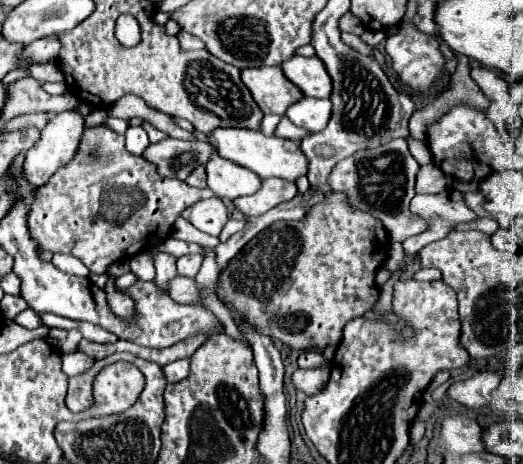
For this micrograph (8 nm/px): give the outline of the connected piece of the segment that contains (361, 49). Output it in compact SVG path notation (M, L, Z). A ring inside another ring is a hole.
M341 32L341 38L343 38L345 44L351 46L351 48L355 48L359 54L373 57L373 49L367 48L359 36Z

